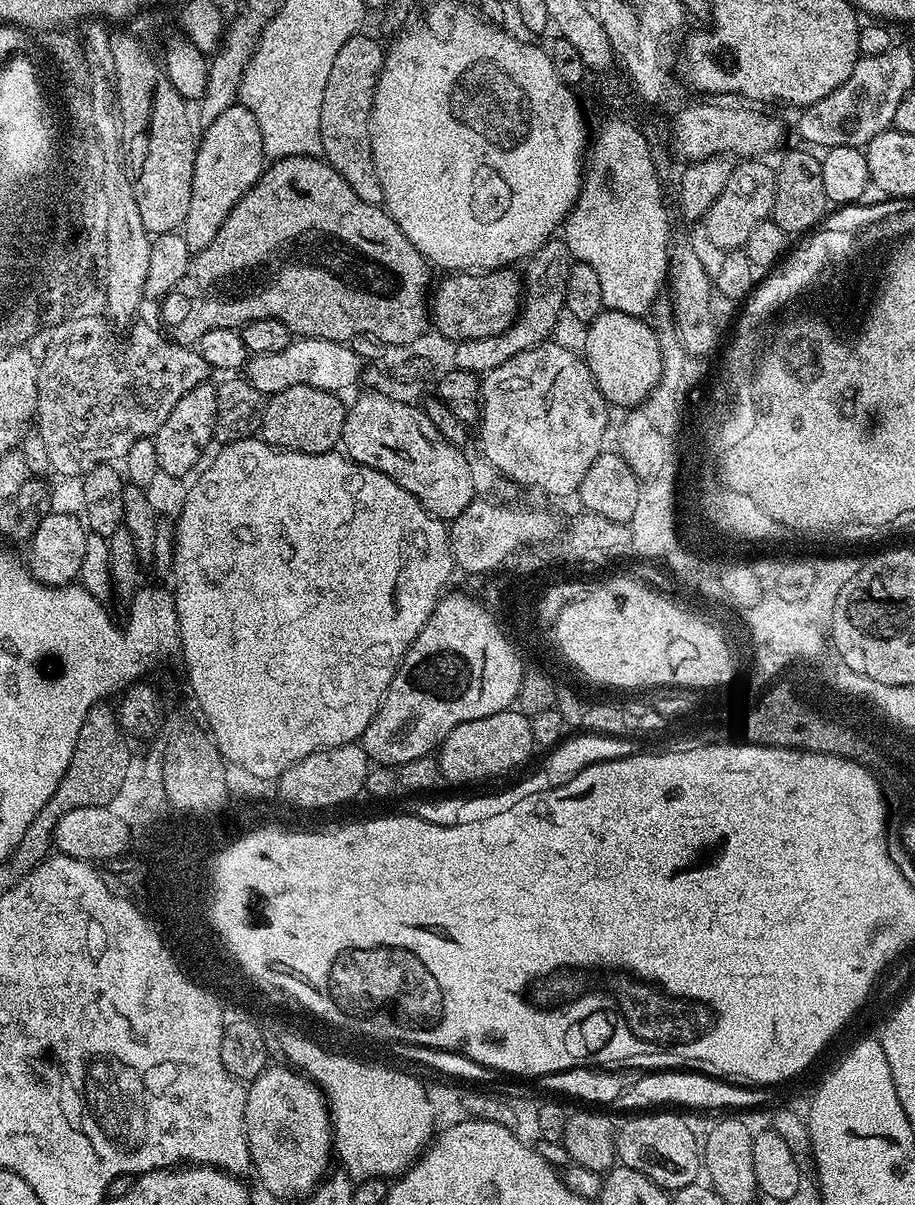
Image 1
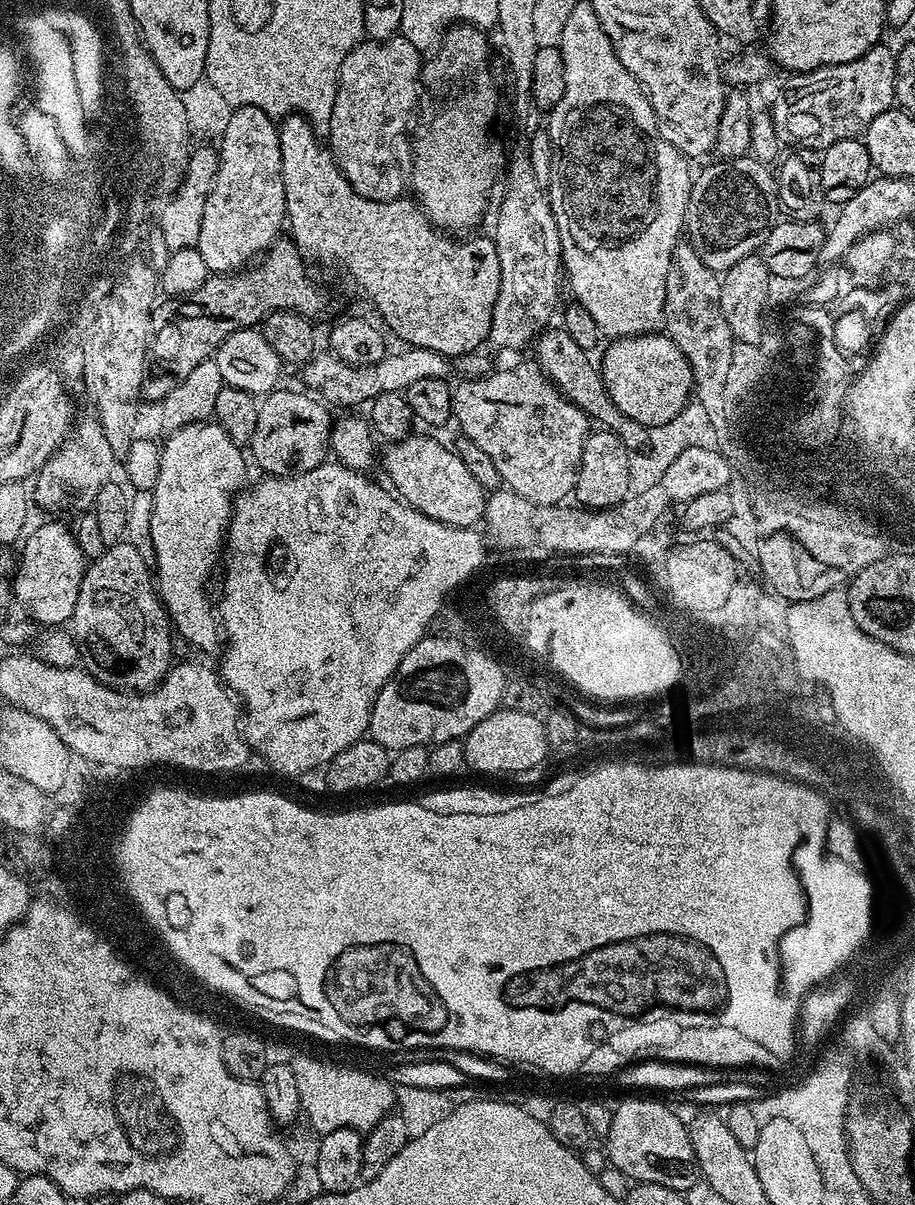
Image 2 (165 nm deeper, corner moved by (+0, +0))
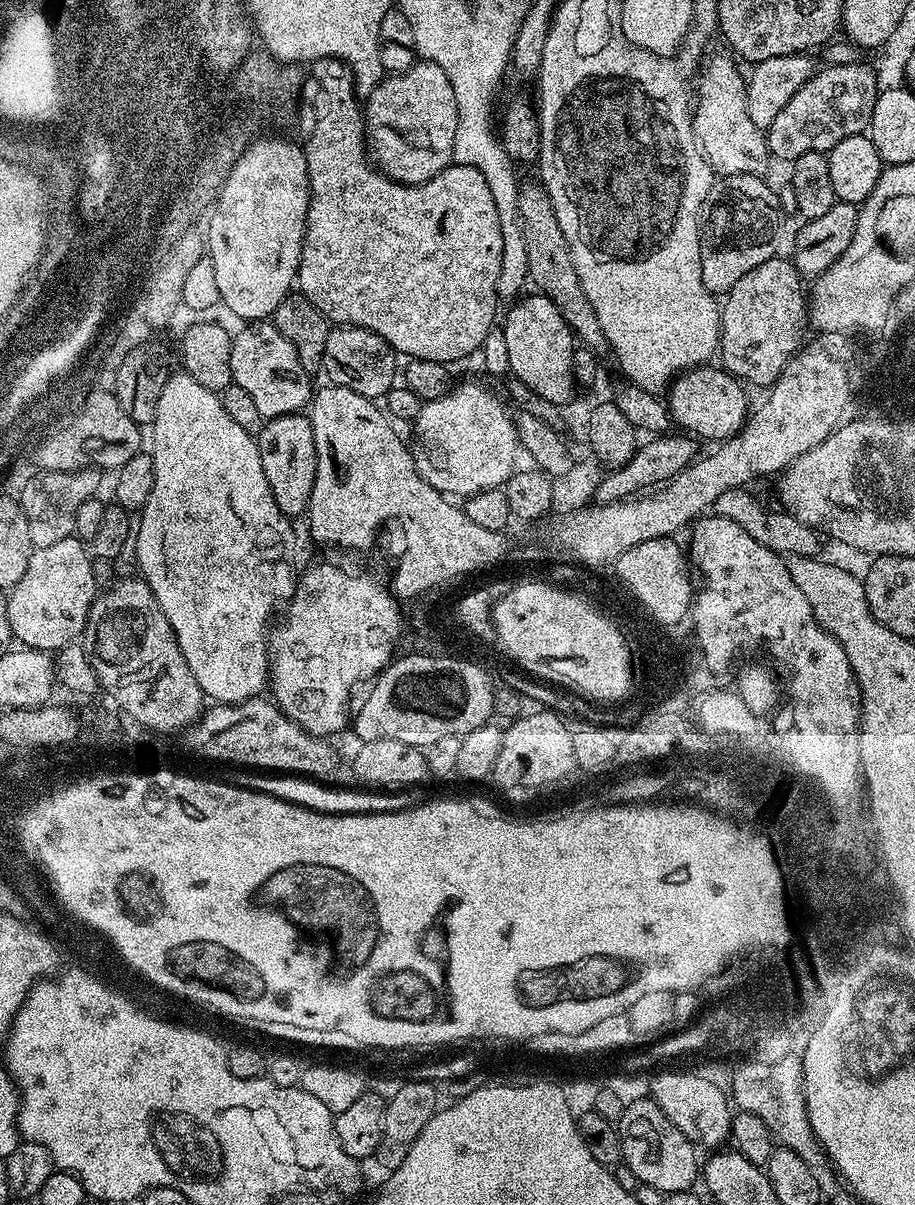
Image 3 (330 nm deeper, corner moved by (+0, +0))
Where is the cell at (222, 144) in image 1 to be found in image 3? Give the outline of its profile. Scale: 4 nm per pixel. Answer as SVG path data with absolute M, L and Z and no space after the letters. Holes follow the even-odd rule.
M264 134L247 155L240 155L237 164L239 167L228 181L219 211L209 222L206 256L213 262L219 303L228 307L240 322L264 322L290 295L300 275L304 245L300 235L305 205L304 160L282 136Z

